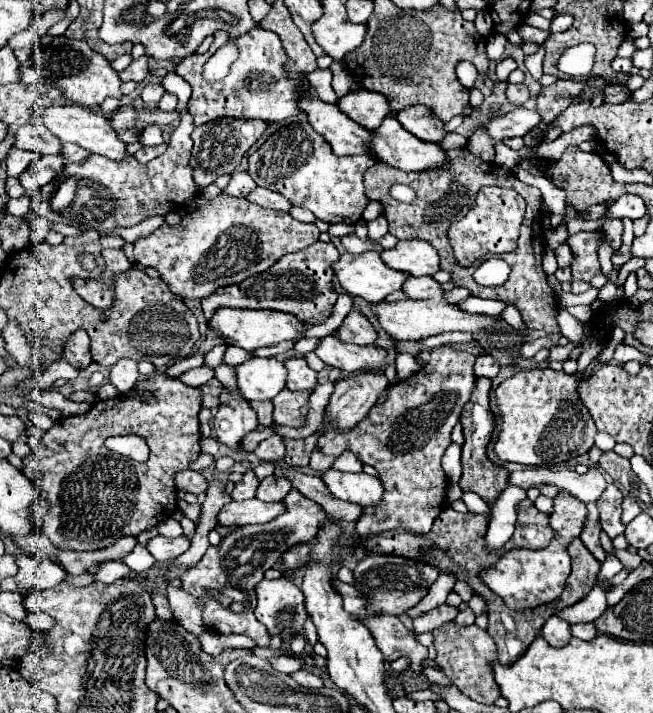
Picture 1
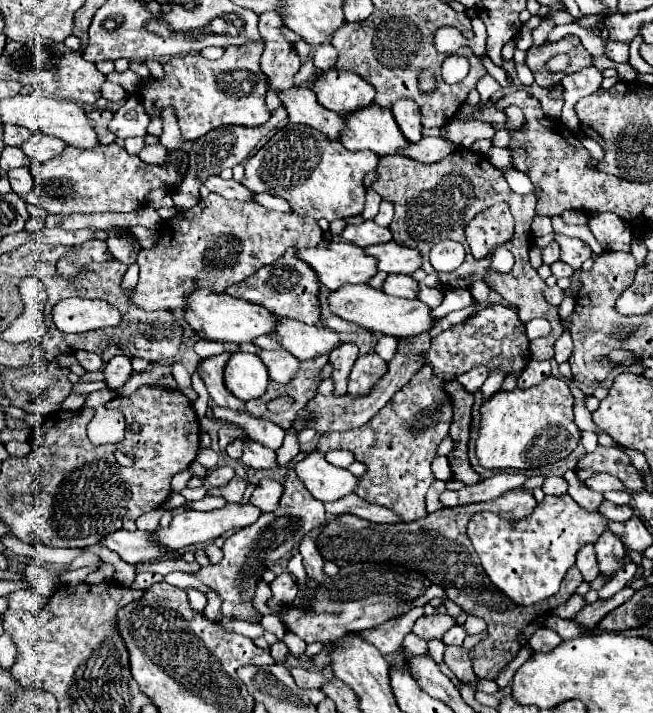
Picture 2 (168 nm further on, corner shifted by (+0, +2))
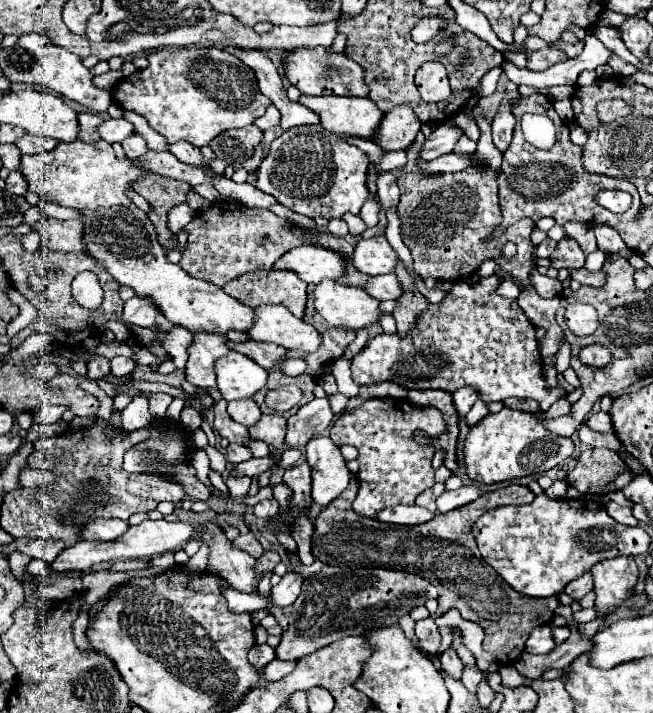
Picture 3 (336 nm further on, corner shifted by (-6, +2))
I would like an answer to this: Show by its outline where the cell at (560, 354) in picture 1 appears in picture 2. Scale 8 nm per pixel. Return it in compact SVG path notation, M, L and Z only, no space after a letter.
M531 360L527 364L527 368L521 372L521 378L519 378L519 384L517 388L531 388L535 384L539 384L543 378L549 376L549 362L539 362L539 360Z

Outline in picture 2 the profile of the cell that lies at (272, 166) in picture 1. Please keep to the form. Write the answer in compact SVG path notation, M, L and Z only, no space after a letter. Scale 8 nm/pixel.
M287 124L245 162L243 184L257 194L267 192L289 200L299 216L311 216L315 220L325 218L333 222L363 212L367 192L363 178L377 168L377 162L379 156L369 150L349 152L339 140L329 140L315 128Z

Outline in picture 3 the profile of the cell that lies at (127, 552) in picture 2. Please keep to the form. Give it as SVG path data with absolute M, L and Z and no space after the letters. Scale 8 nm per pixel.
M91 520L91 524L87 524L87 528L83 528L83 532L79 532L79 540L115 540L117 536L121 536L127 530L127 522L123 520Z

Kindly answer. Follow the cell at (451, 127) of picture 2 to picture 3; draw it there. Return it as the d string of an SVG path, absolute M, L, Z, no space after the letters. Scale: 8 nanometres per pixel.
M453 122L439 124L437 128L433 128L431 136L425 138L419 158L425 162L431 162L431 160L443 156L445 152L451 152L455 148L457 140L461 138L461 134L463 134L461 128L457 128Z

